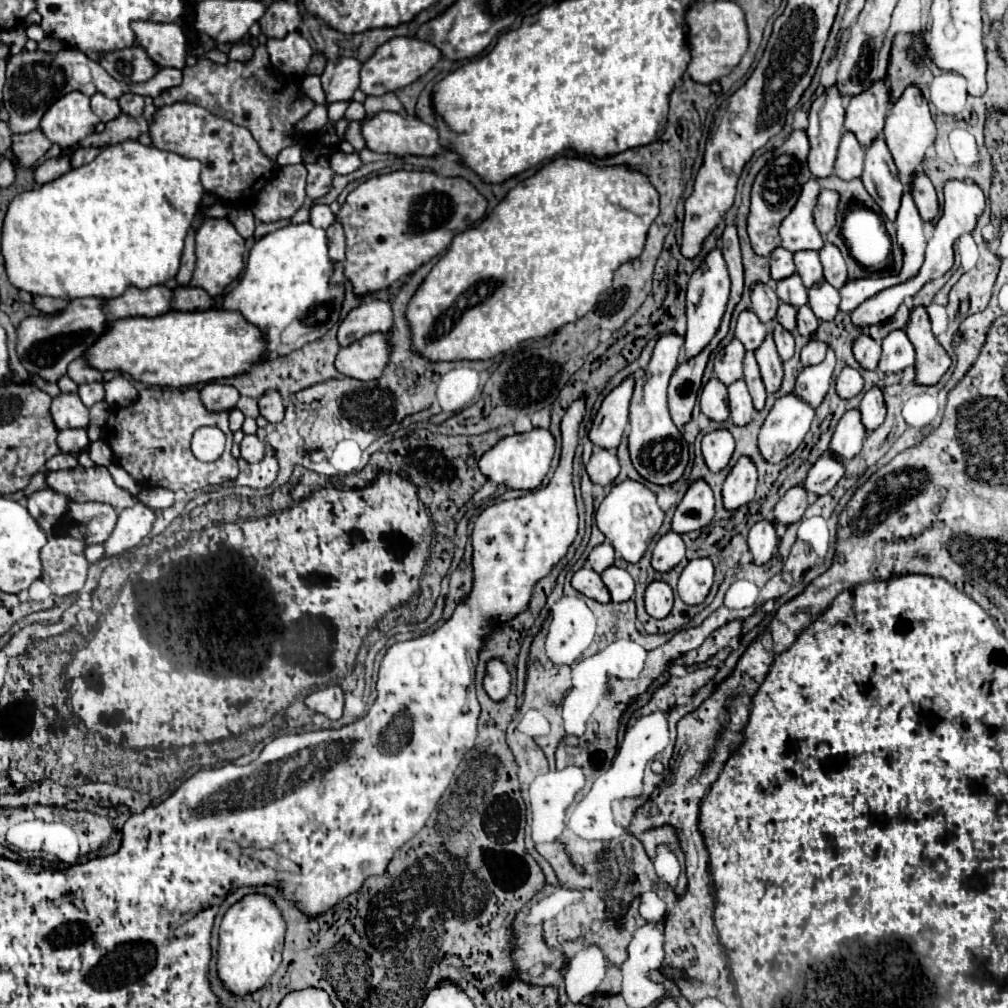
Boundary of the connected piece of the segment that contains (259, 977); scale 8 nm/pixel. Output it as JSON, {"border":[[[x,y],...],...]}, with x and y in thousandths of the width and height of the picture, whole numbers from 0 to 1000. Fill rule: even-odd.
{"border":[[[251,887],[231,897],[221,909],[215,942],[215,968],[223,982],[233,988],[247,988],[251,984],[257,984],[279,956],[281,927],[283,915],[269,891]]]}

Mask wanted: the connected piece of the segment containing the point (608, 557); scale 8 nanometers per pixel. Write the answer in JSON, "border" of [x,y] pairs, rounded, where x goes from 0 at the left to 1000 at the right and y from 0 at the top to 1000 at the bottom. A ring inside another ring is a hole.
{"border":[[[604,536],[598,538],[598,542],[590,542],[582,554],[582,562],[588,563],[590,567],[598,567],[602,562],[608,562],[610,556],[610,544],[606,542]]]}

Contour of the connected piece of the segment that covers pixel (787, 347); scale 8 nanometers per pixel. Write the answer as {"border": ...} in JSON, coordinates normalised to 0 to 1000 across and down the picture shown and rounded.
{"border":[[[773,319],[767,321],[767,331],[769,331],[769,341],[771,341],[771,349],[773,349],[775,357],[783,357],[789,349],[787,331],[783,327],[779,327]]]}

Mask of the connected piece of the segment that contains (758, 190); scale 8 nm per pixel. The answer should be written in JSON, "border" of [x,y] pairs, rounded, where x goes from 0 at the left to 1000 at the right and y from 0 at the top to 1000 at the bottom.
{"border":[[[787,129],[783,137],[771,149],[767,149],[767,157],[755,167],[755,171],[747,181],[741,230],[747,248],[755,254],[763,254],[765,248],[773,244],[773,232],[771,232],[773,220],[777,220],[777,216],[785,210],[795,192],[795,185],[805,177],[805,171],[801,167],[801,153],[803,153],[803,137],[799,129]]]}

